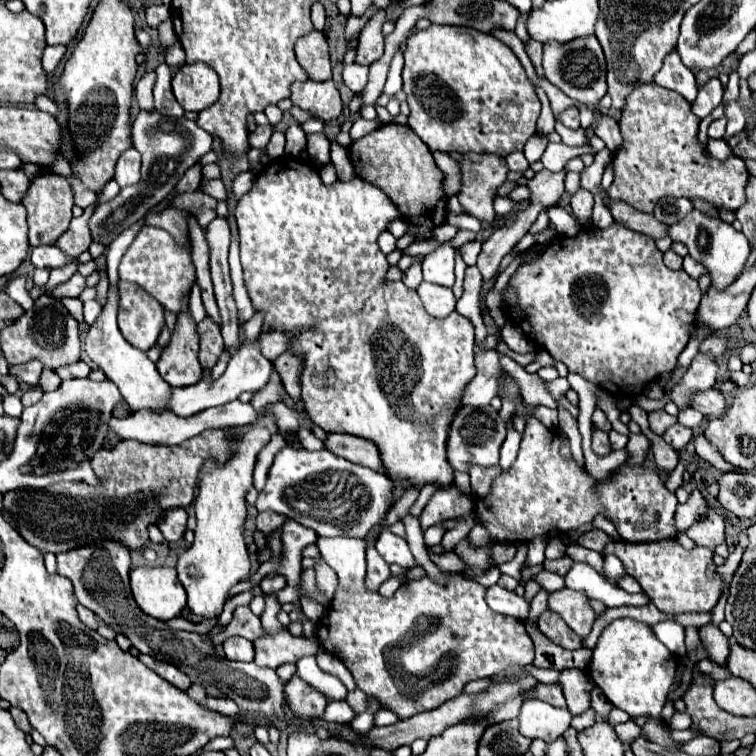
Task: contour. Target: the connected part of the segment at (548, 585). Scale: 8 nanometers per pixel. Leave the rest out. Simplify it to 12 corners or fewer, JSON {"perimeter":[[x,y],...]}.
{"perimeter":[[538,572],[534,578],[544,590],[554,592],[566,586],[562,576]]}

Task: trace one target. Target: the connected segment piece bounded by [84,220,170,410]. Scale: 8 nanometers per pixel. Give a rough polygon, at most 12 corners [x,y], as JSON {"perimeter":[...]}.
{"perimeter":[[142,220],[110,246],[108,302],[86,354],[130,408],[164,410],[170,386],[116,324],[118,262]]}

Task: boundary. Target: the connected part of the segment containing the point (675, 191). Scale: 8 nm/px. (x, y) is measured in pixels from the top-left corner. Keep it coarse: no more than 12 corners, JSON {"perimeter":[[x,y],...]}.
{"perimeter":[[652,82],[622,108],[608,196],[746,200],[746,164],[712,158],[700,118]]}

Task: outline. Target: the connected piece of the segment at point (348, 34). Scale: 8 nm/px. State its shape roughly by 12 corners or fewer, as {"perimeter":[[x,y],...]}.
{"perimeter":[[376,4],[361,17],[349,16],[345,27],[346,46],[376,12]]}

